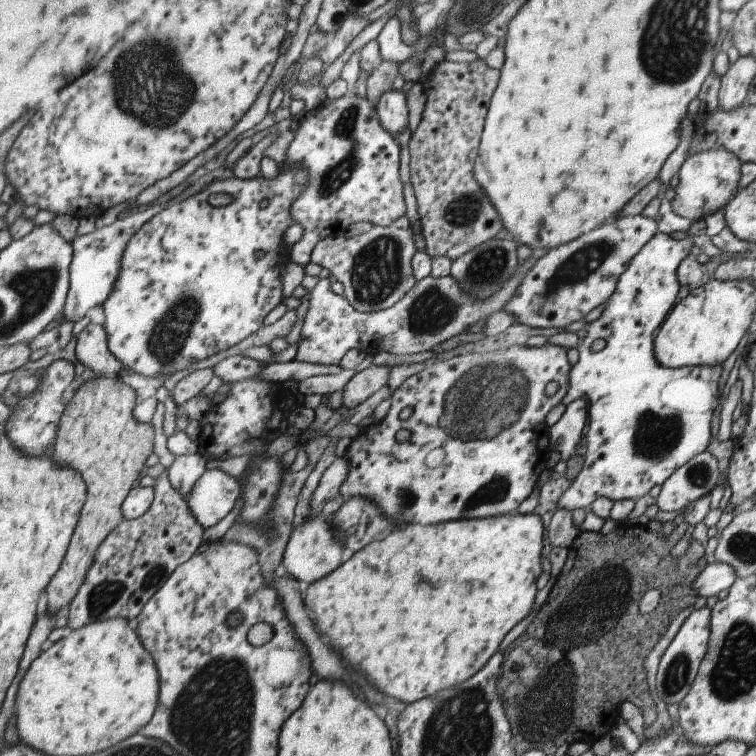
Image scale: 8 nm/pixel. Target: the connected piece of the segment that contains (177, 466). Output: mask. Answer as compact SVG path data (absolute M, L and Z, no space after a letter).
M195 454L175 456L174 463L167 470L167 478L170 485L183 496L188 499L192 494L194 486L207 470L205 465L206 457Z

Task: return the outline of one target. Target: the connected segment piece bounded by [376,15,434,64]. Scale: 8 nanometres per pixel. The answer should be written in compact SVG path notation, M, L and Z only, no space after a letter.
M399 16L387 18L386 25L376 42L380 47L383 61L394 61L401 64L403 61L409 60L414 54L424 54L434 44L434 36L431 34L421 36L415 45L406 45L401 38Z

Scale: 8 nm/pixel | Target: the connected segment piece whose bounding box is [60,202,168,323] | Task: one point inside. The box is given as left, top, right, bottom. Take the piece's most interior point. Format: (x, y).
(96, 264)

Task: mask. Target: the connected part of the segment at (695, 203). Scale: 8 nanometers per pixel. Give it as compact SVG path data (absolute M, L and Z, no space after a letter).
M707 149L690 155L679 171L676 198L671 202L674 212L695 222L726 206L740 190L741 164L731 151L725 149Z

